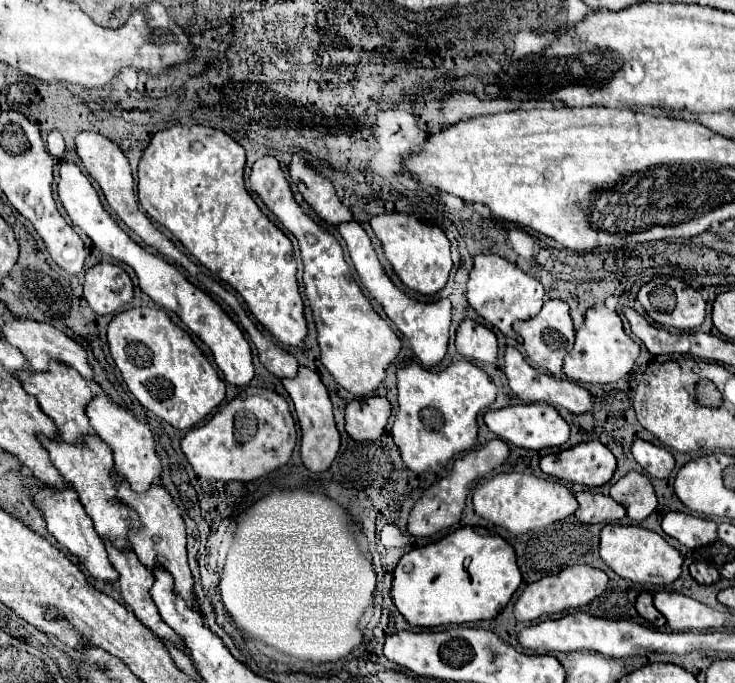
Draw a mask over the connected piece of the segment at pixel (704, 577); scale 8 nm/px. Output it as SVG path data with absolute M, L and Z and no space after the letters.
M697 561L697 563L693 563L689 569L691 569L691 577L693 577L697 583L701 583L701 585L711 585L711 583L719 581L719 571L717 571L713 565L709 565L709 563Z

